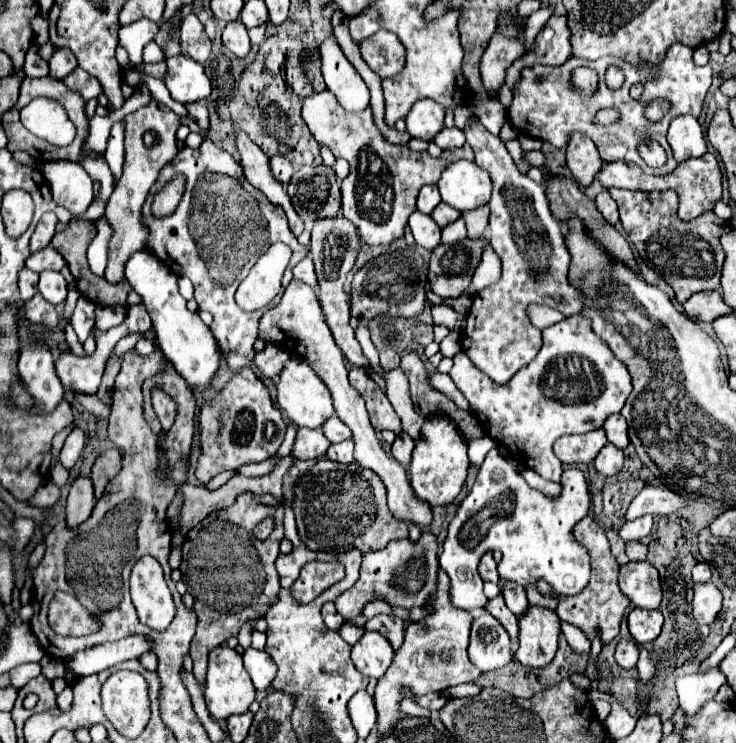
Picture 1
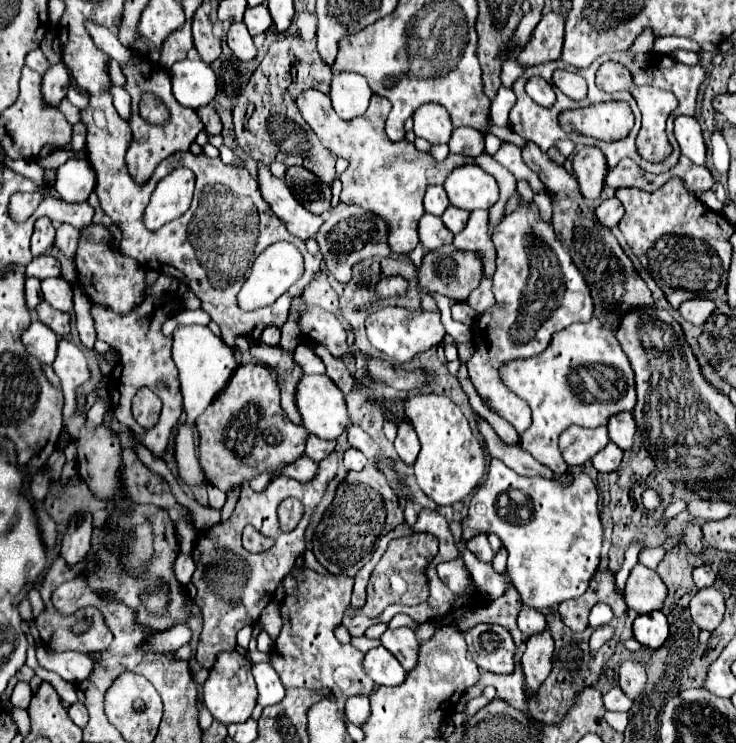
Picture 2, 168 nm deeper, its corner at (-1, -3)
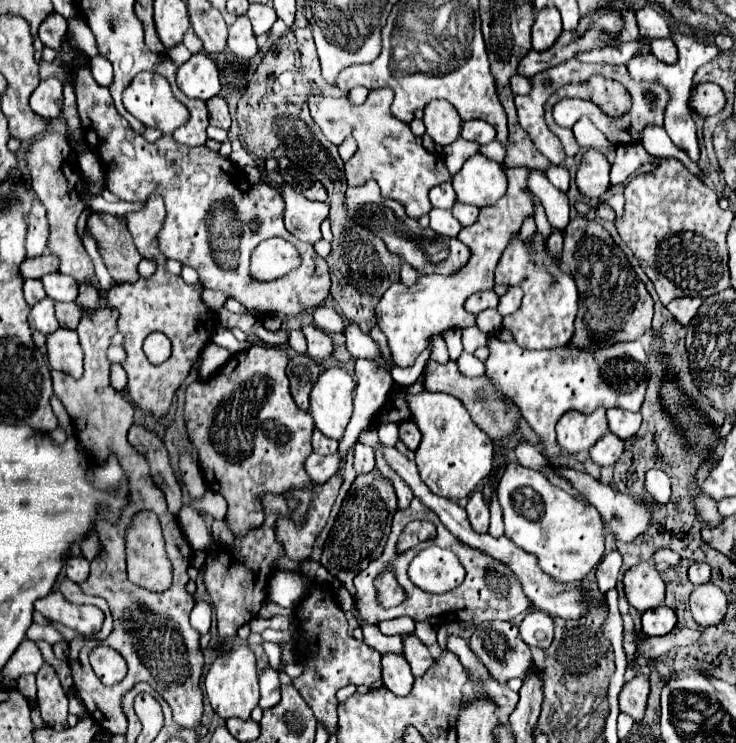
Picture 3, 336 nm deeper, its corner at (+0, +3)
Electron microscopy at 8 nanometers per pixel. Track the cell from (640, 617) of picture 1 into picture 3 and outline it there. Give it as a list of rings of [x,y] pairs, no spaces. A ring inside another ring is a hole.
[[[659,606],[655,610],[643,612],[643,634],[645,636],[665,636],[677,624],[677,616],[671,608]]]

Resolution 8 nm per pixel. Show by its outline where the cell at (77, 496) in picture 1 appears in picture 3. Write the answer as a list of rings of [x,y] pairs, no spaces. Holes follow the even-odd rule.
[[[71,556],[65,564],[65,574],[69,580],[81,584],[89,576],[89,562],[83,556]]]

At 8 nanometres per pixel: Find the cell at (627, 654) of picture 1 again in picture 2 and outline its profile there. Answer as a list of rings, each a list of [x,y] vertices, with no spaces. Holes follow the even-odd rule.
[[[634,660],[622,662],[618,668],[618,684],[628,698],[632,698],[632,700],[640,698],[644,692],[644,684],[646,684],[644,666]]]

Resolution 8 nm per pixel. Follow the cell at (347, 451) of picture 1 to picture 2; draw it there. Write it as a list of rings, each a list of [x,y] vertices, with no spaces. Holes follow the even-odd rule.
[[[348,448],[342,458],[344,458],[344,466],[348,470],[362,470],[366,466],[364,454],[360,454],[360,450],[356,450],[356,448]]]

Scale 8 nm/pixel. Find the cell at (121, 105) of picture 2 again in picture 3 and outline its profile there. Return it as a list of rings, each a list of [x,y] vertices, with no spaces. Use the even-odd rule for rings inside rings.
[[[101,56],[91,58],[91,72],[93,72],[93,78],[101,86],[109,86],[111,80],[113,80],[113,68],[111,68],[111,64],[105,58],[101,58]]]

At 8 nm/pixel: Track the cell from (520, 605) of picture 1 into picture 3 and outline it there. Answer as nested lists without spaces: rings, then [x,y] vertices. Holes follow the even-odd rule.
[[[531,610],[521,626],[519,626],[519,632],[521,632],[521,638],[529,644],[529,646],[537,646],[537,648],[549,648],[551,646],[551,640],[553,640],[553,618],[545,612],[539,612],[539,610]]]

